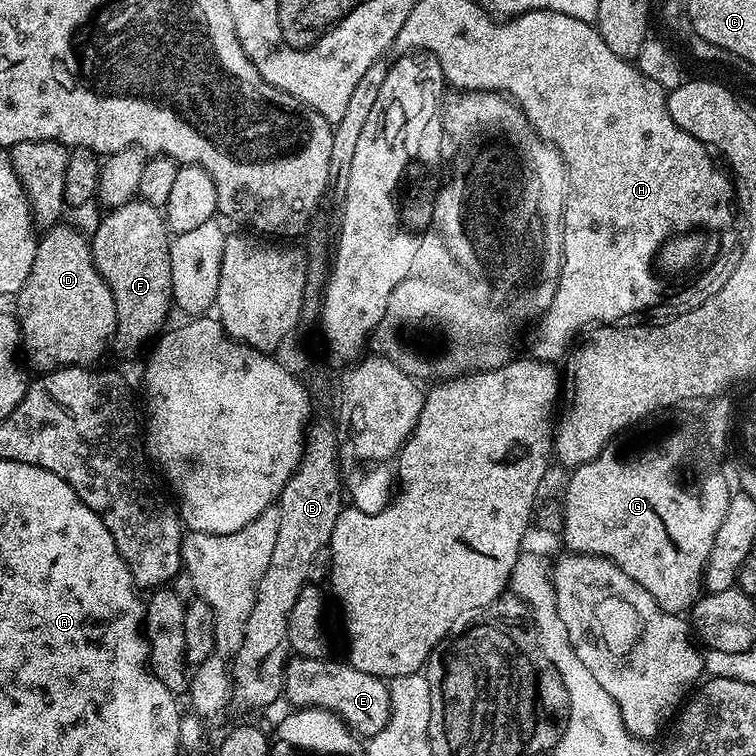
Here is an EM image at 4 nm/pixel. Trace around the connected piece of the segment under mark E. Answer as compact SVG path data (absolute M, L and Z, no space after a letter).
M293 655L284 665L283 699L289 700L296 708L321 708L333 712L357 736L370 738L381 732L390 718L388 685L381 677L366 674L343 659L340 660Z

